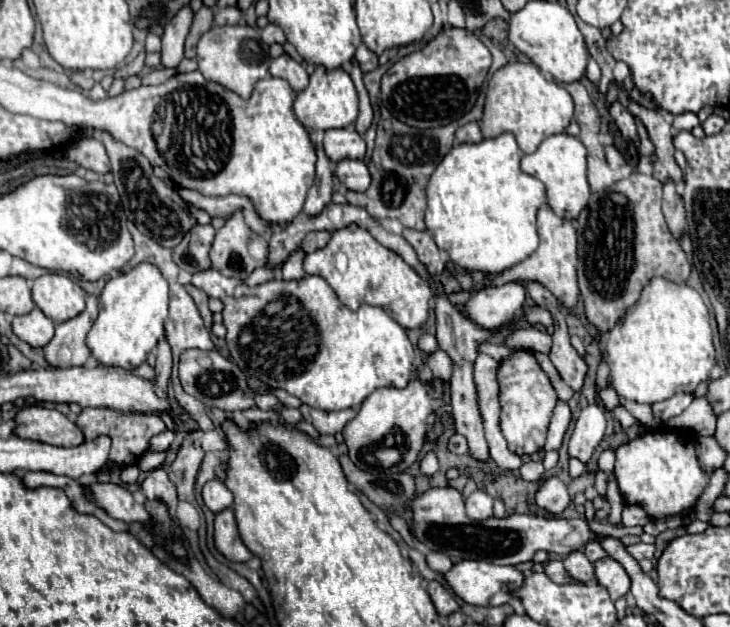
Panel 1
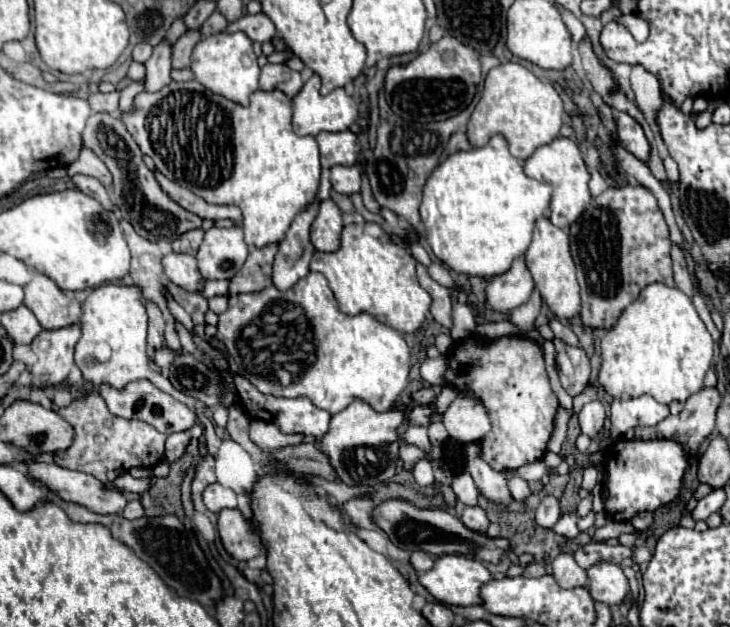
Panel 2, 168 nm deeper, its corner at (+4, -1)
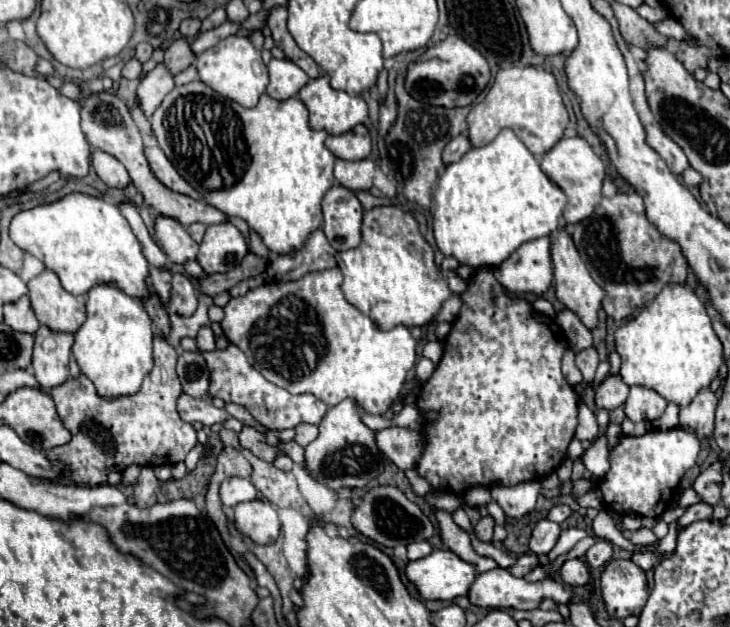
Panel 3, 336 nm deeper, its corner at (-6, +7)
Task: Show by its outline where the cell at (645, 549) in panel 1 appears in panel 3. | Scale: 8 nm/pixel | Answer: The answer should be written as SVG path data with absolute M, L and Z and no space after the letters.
M598 539L598 541L588 549L586 559L588 559L590 567L598 569L598 567L602 567L604 563L608 563L608 561L612 559L612 553L614 553L614 551L612 551L612 543L606 541L606 539Z

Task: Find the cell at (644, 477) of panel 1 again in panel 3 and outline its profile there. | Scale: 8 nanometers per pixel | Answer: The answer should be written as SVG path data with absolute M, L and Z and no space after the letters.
M682 429L648 431L640 437L622 437L620 443L610 451L610 471L598 483L606 507L618 515L624 513L638 513L642 517L662 515L680 479L696 463L698 451L700 451L698 437Z

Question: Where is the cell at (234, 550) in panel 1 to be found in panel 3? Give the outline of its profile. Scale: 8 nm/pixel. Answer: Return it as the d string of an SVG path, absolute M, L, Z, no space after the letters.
M260 499L236 505L234 525L244 537L252 539L258 545L272 543L280 535L280 521L276 509L270 503L264 503Z

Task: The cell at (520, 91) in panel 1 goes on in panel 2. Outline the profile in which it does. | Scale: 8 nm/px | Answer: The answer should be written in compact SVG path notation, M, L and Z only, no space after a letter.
M504 63L488 71L482 97L468 121L468 141L472 147L484 147L496 133L504 135L510 153L524 161L538 147L554 141L564 123L564 103L552 83L540 81L520 63Z

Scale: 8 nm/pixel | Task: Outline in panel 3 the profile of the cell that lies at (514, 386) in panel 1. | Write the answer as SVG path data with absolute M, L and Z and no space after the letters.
M482 267L476 271L476 275L468 281L468 291L462 293L462 301L464 307L458 315L458 319L452 325L452 331L448 333L446 341L444 341L444 357L438 363L436 371L432 373L432 377L426 381L420 397L416 399L418 405L428 411L428 425L424 429L424 437L426 437L426 451L422 455L422 459L418 461L416 469L422 477L426 477L436 489L450 489L452 493L464 493L468 487L472 485L492 485L492 483L508 483L508 485L516 485L522 481L530 481L530 479L542 479L544 475L548 475L550 471L554 471L562 459L566 457L566 449L568 443L574 437L574 429L576 429L576 415L578 415L578 395L576 391L566 383L566 379L562 377L560 371L560 359L562 353L568 347L568 341L564 337L564 333L560 331L560 327L548 319L546 315L540 315L532 309L532 305L524 299L510 299L504 293L504 287L494 279L492 271L488 267Z

